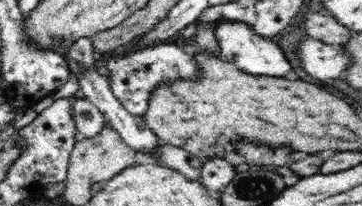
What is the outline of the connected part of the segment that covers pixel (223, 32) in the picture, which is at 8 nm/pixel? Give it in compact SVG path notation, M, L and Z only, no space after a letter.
M220 20L212 29L220 57L236 65L242 72L264 74L264 76L284 76L286 72L290 72L290 62L286 60L282 50L266 37L256 34L244 22Z

